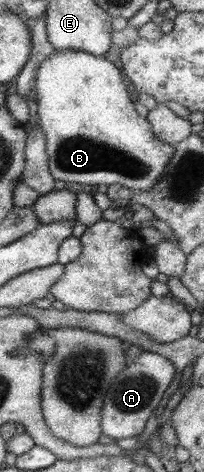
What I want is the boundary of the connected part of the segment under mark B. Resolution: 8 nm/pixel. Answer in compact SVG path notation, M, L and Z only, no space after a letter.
M55 50L48 57L44 58L36 70L34 79L33 91L35 94L35 103L37 105L37 115L40 127L44 131L45 137L45 151L47 153L48 171L52 174L52 178L59 179L60 181L68 181L68 183L80 183L80 185L112 185L120 184L122 187L127 187L132 190L148 190L154 186L154 182L158 182L160 174L164 172L166 164L174 154L174 145L168 145L168 143L162 143L162 141L156 140L152 131L150 131L150 125L146 119L134 110L133 103L130 101L130 95L126 93L126 87L122 80L120 71L103 56L90 55L84 51L74 50Z

